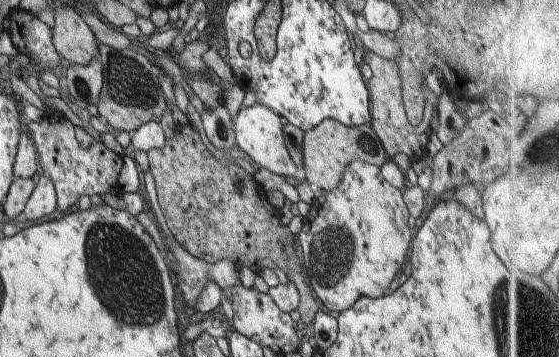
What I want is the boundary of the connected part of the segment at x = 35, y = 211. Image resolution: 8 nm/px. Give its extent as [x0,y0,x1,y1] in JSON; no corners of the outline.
[24,174,58,220]

